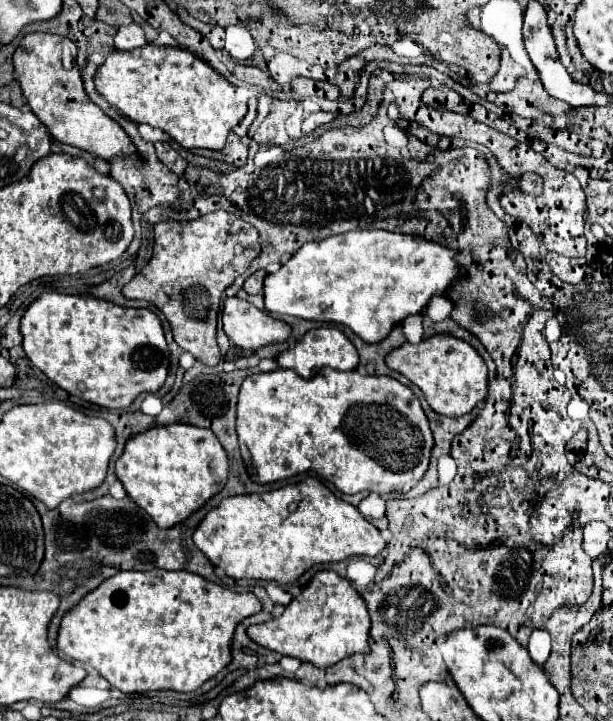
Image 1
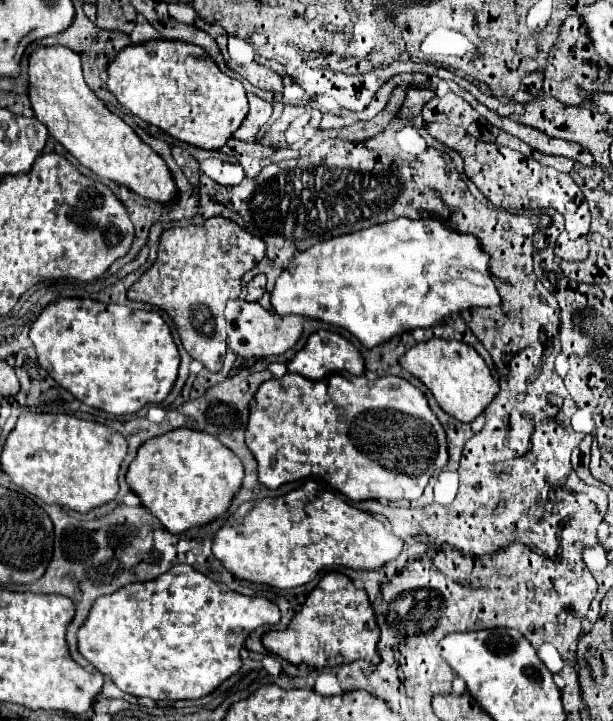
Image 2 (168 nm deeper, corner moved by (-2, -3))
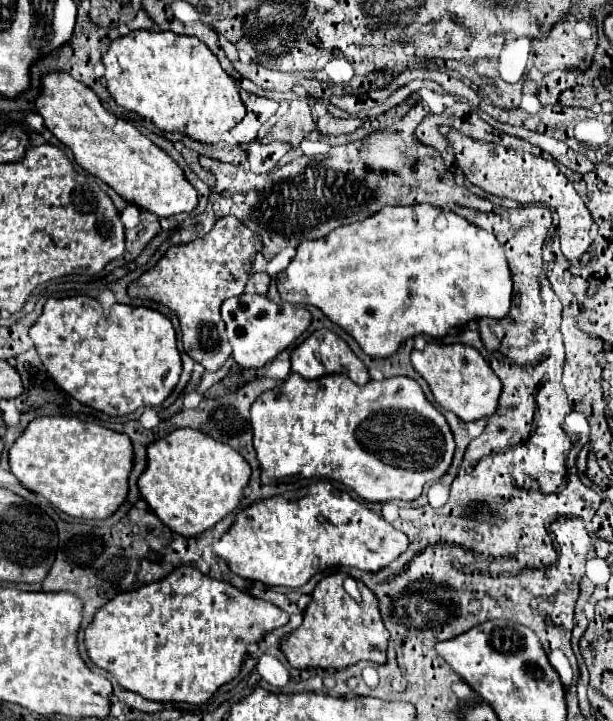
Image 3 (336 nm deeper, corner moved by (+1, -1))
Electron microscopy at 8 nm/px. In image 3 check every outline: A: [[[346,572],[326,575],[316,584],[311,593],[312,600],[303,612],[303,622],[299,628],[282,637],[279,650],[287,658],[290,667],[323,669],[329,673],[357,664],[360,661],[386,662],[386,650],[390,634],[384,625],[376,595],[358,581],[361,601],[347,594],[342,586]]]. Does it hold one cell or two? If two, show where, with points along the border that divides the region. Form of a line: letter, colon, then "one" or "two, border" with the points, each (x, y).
A: one

